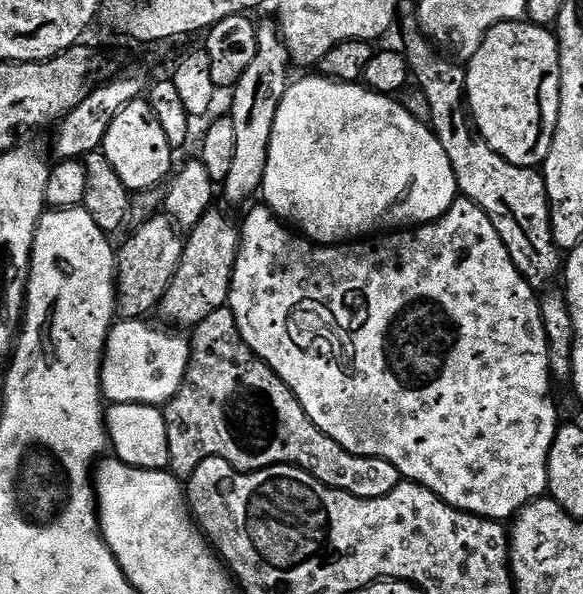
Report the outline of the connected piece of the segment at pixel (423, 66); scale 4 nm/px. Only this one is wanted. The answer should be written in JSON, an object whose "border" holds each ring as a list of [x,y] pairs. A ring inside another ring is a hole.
{"border":[[[418,26],[411,27],[407,36],[403,39],[402,50],[405,52],[407,66],[410,74],[417,82],[418,90],[423,91],[425,98],[429,101],[429,124],[431,132],[441,141],[441,149],[445,149],[445,157],[449,157],[449,165],[453,165],[453,173],[457,177],[459,195],[475,203],[493,221],[493,229],[505,241],[505,249],[509,249],[509,257],[513,265],[525,277],[525,281],[536,289],[547,289],[552,286],[555,278],[561,275],[561,249],[555,244],[553,229],[551,228],[551,206],[547,200],[547,190],[542,174],[533,167],[518,167],[505,157],[501,157],[483,142],[473,130],[472,120],[469,118],[467,106],[467,72],[458,62],[450,58],[442,59],[433,46],[432,40]]]}

